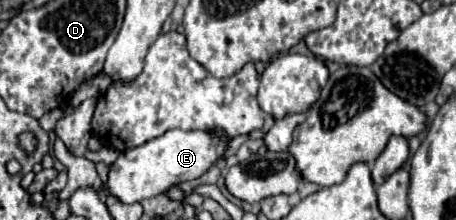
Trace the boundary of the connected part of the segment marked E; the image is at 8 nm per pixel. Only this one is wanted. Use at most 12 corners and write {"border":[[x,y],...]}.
{"border":[[170,129],[118,155],[108,193],[122,203],[202,177],[230,139]]}

